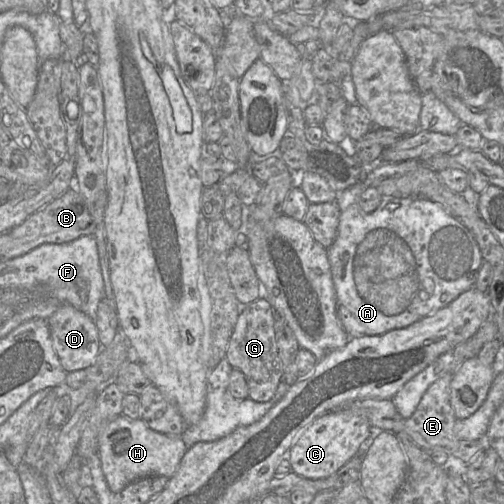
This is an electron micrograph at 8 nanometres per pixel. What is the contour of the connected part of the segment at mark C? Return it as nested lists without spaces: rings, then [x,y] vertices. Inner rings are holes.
[[[338,408],[314,419],[296,438],[288,451],[291,472],[306,479],[327,478],[344,466],[370,435],[367,419],[349,408]]]

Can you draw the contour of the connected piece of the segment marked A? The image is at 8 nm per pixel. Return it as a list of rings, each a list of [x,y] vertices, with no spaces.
[[[419,160],[377,163],[368,167],[368,174],[363,181],[337,192],[339,224],[336,238],[327,248],[327,254],[336,290],[338,316],[350,338],[381,335],[405,328],[447,306],[460,294],[475,286],[483,262],[479,245],[469,229],[440,204],[424,197],[382,196],[379,207],[372,213],[365,213],[360,208],[361,194],[367,188],[419,167]]]

